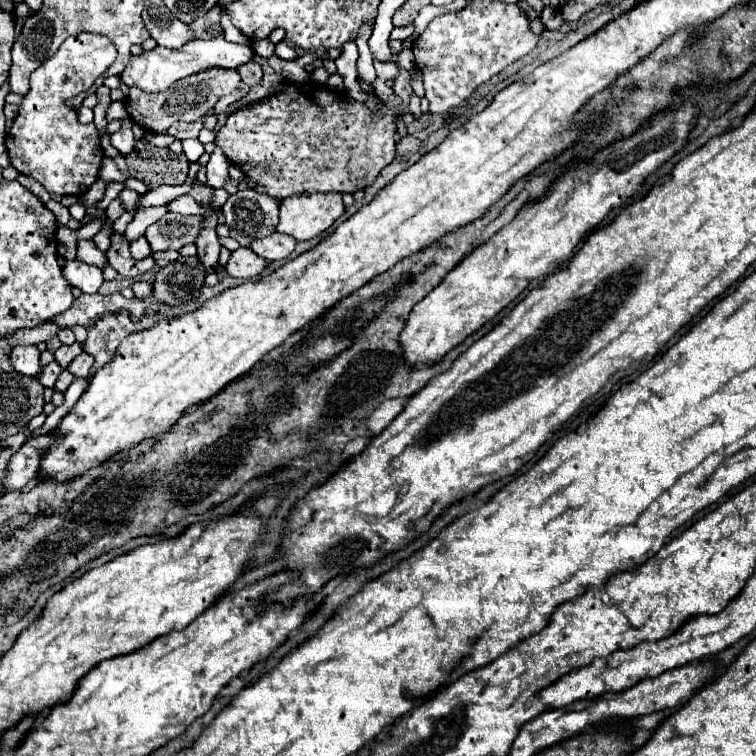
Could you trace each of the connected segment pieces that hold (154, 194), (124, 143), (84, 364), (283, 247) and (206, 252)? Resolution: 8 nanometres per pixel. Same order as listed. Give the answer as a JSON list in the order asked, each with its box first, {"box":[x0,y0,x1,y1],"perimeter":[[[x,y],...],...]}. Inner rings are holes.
[{"box":[138,162,200,207],"perimeter":[[[197,162],[191,163],[188,171],[188,177],[186,177],[186,181],[184,181],[182,185],[176,185],[176,187],[172,187],[172,185],[168,185],[168,187],[156,187],[156,189],[152,189],[150,193],[146,193],[146,195],[142,195],[142,197],[140,197],[138,207],[166,205],[166,203],[172,203],[176,197],[186,195],[186,193],[190,191],[190,187],[192,187],[194,177],[196,177],[199,169],[200,166]]]},{"box":[110,117,134,155],"perimeter":[[[126,117],[122,121],[120,131],[116,131],[114,135],[110,135],[112,145],[118,149],[120,155],[128,155],[134,149],[134,133],[132,133],[132,121]]]},{"box":[68,353,94,377],"perimeter":[[[80,353],[78,357],[72,359],[72,363],[68,365],[68,371],[76,377],[88,377],[92,363],[94,363],[94,357],[90,357],[88,353]]]},{"box":[248,233,296,261],"perimeter":[[[272,233],[270,237],[264,239],[254,239],[248,249],[252,249],[256,255],[264,257],[266,261],[280,261],[286,259],[294,251],[296,241],[292,237],[286,237],[282,233]]]},{"box":[196,211,220,273],"perimeter":[[[212,211],[206,217],[206,229],[202,229],[202,237],[198,237],[196,247],[198,247],[198,261],[204,265],[208,273],[212,273],[218,265],[218,253],[220,253],[220,243],[216,235],[216,225],[218,225],[218,211]]]}]

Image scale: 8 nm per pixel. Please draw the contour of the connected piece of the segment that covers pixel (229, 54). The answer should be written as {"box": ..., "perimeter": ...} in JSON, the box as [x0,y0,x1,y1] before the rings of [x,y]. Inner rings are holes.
{"box":[120,37,254,93],"perimeter":[[[216,37],[216,39],[208,39],[208,41],[196,39],[196,41],[186,43],[182,49],[154,47],[152,51],[144,51],[138,57],[130,57],[130,63],[126,65],[126,69],[120,77],[128,87],[140,87],[144,91],[156,93],[156,91],[162,91],[162,89],[168,89],[170,85],[174,85],[174,81],[196,75],[196,73],[206,71],[210,67],[238,69],[240,65],[248,63],[252,57],[254,57],[254,51],[248,45],[228,43],[224,37]]]}

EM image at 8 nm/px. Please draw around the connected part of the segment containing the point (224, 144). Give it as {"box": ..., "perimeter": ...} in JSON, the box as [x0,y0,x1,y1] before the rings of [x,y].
{"box":[216,83,396,201],"perimeter":[[[286,83],[284,91],[256,101],[244,109],[232,113],[224,127],[218,131],[216,145],[224,151],[228,161],[244,171],[252,181],[262,181],[270,175],[270,183],[256,183],[258,193],[266,193],[276,201],[298,193],[318,193],[318,191],[336,191],[336,193],[356,193],[372,185],[378,173],[390,165],[396,157],[396,111],[378,99],[378,111],[374,113],[366,103],[342,95],[340,91],[330,89],[328,85],[308,83]]]}

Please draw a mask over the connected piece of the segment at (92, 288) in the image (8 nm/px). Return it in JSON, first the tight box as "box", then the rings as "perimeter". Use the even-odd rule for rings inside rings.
{"box":[62,261,104,293],"perimeter":[[[66,261],[62,267],[62,275],[72,287],[78,287],[82,293],[96,293],[104,281],[98,267],[82,261]]]}

